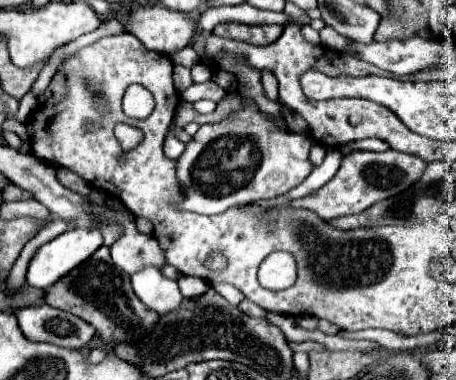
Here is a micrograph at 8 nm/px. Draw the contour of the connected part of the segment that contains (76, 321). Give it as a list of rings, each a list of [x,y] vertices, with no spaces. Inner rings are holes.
[[[48,303],[16,311],[18,325],[30,341],[46,341],[66,349],[82,349],[94,337],[92,327],[80,317],[54,309]]]

